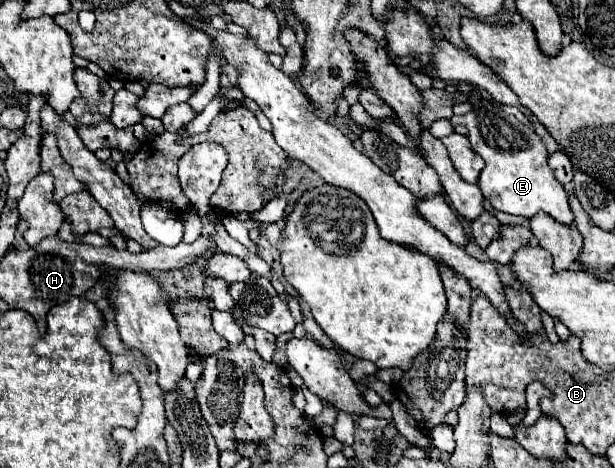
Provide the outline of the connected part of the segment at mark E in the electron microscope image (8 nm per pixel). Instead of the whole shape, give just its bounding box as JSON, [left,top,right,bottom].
[461,101,573,225]

